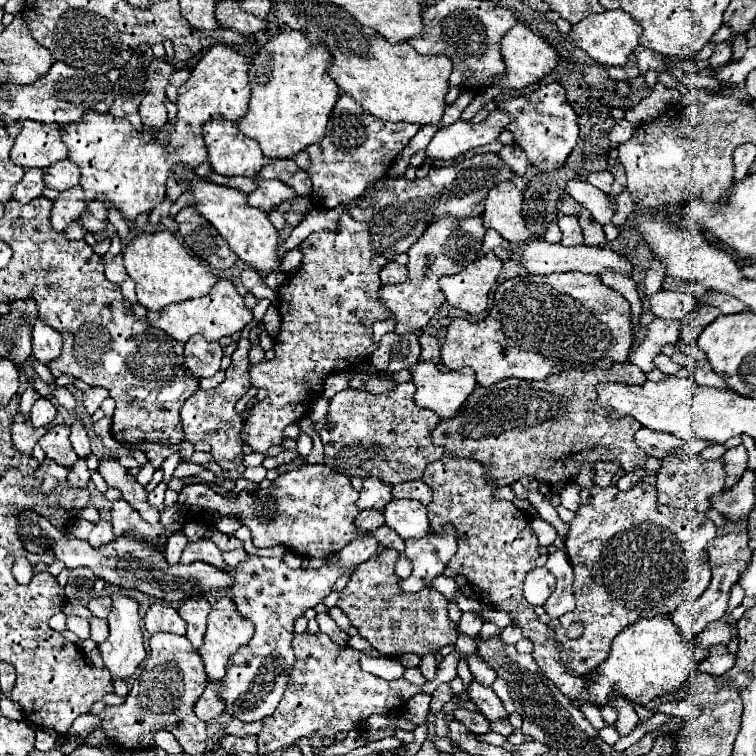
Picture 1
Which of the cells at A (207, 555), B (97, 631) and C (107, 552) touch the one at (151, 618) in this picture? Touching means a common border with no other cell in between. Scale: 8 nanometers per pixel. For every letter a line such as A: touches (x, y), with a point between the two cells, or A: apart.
A: apart
B: apart
C: touches (167, 603)

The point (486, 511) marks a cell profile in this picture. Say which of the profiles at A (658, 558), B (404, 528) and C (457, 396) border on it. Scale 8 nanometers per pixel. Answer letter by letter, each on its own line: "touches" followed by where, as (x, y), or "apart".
A: touches (560, 656)
B: touches (427, 517)
C: apart

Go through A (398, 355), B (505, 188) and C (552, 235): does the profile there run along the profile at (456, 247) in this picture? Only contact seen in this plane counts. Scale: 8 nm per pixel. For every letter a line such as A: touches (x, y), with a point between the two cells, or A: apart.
A: touches (406, 332)
B: touches (483, 223)
C: apart

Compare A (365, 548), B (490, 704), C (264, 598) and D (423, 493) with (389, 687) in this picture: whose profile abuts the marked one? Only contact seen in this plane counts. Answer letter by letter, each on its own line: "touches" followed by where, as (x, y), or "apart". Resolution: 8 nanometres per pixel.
A: apart
B: apart
C: touches (287, 679)
D: apart

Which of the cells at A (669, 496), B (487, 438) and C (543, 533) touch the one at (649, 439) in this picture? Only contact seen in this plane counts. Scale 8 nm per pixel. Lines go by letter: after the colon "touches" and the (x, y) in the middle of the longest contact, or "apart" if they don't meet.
A: touches (669, 451)
B: touches (637, 444)
C: apart

